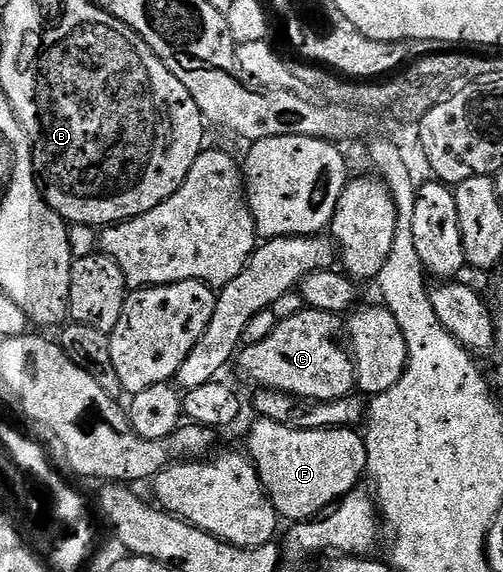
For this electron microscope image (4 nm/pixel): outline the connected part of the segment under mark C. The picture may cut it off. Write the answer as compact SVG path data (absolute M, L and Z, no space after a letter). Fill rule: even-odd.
M309 307L301 308L299 313L290 315L289 317L277 320L274 331L270 331L270 335L266 335L266 339L262 339L262 343L254 343L253 345L244 345L239 350L238 362L240 361L240 373L248 381L253 381L253 386L262 389L277 389L283 393L289 393L295 397L300 397L303 401L333 401L334 399L342 399L343 397L353 396L356 389L356 372L354 371L354 363L352 362L352 354L343 344L342 346L336 342L336 336L342 333L342 321L337 314L326 310L311 309Z

